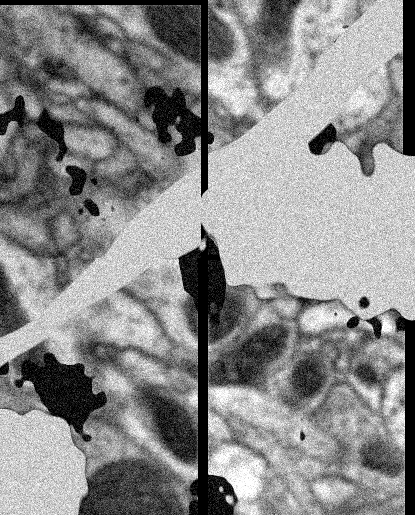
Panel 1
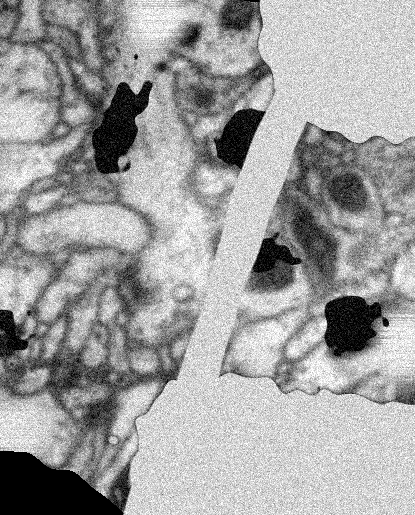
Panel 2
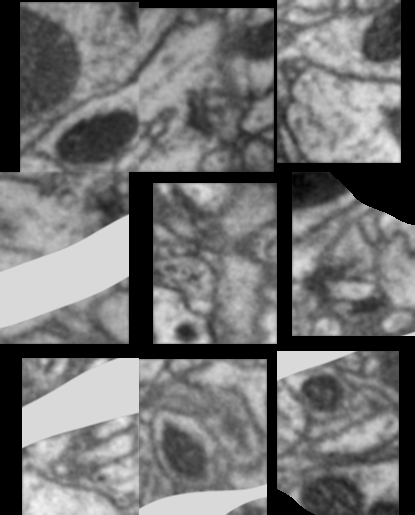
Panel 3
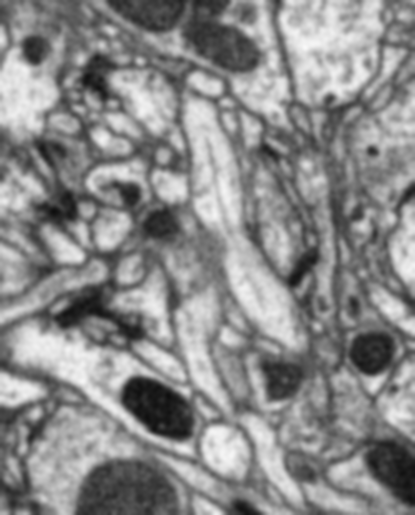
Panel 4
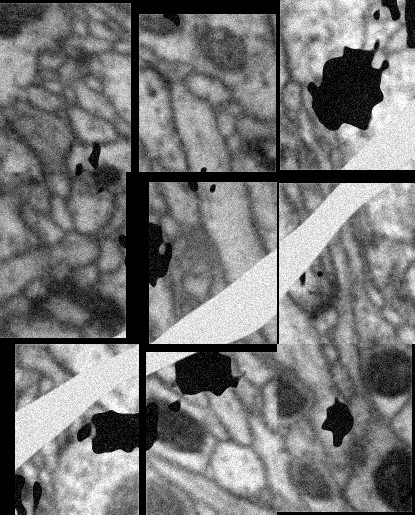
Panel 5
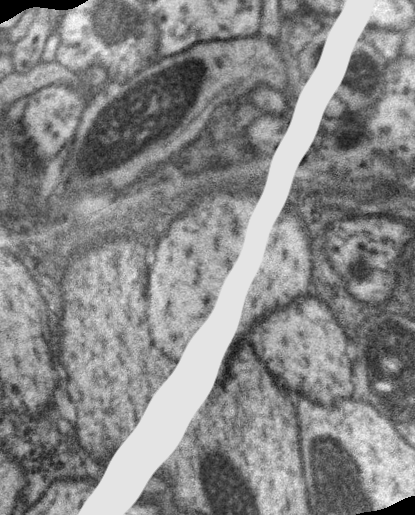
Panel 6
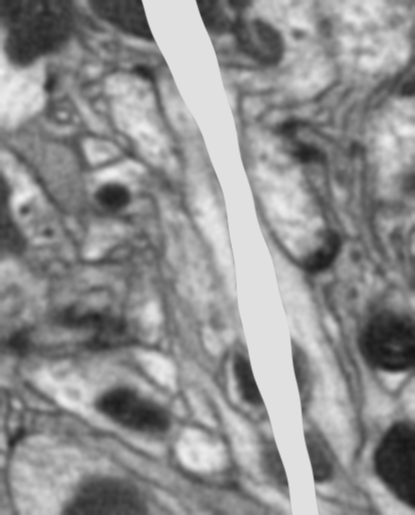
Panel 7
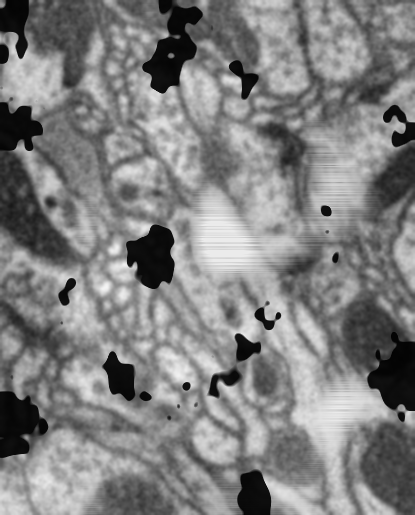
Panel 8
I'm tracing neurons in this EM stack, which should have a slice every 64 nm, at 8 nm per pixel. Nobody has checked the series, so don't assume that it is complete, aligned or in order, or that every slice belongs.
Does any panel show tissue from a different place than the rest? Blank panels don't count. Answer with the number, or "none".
6

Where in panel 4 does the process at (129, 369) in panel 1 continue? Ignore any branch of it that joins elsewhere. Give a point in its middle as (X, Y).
(163, 360)

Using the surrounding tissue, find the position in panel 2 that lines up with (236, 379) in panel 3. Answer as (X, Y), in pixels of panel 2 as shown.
(324, 290)

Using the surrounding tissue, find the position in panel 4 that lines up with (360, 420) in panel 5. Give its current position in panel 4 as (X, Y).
(347, 401)

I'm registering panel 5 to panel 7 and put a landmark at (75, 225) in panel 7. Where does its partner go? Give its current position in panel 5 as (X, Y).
(67, 191)

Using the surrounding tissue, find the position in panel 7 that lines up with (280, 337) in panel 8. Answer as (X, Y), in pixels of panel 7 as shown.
(300, 332)

